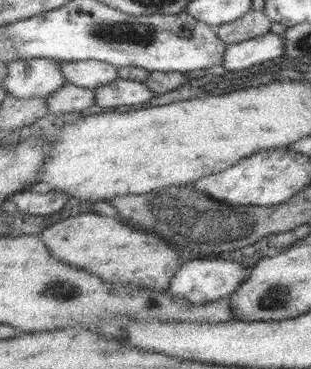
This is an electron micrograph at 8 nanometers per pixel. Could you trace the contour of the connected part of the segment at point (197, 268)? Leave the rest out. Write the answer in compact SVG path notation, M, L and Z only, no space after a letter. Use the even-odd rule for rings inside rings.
M198 257L191 261L183 261L180 268L173 275L173 279L169 282L167 291L172 296L180 299L180 302L189 304L202 304L205 302L215 301L223 297L228 297L230 293L237 290L242 285L245 279L246 269L233 260L225 260L222 258L206 259Z

